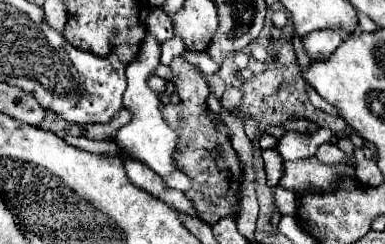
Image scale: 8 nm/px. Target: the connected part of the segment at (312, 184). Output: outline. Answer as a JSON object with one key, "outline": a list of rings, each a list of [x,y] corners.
{"outline":[[[309,157],[285,161],[285,173],[279,185],[293,193],[303,193],[307,189],[327,193],[333,191],[343,177],[355,177],[355,171],[345,165],[323,165],[317,157]]]}

